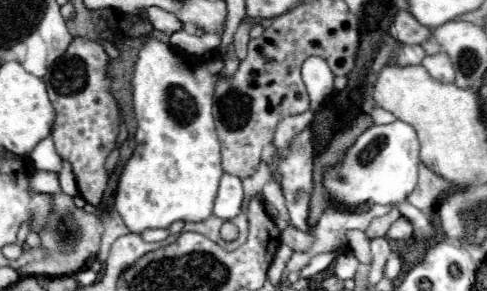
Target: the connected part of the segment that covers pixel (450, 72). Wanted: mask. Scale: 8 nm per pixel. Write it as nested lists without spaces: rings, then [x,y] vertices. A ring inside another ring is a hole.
[[[436,53],[436,55],[426,55],[422,59],[422,65],[428,69],[428,73],[442,81],[442,83],[454,83],[454,69],[450,63],[450,57],[446,53]]]

